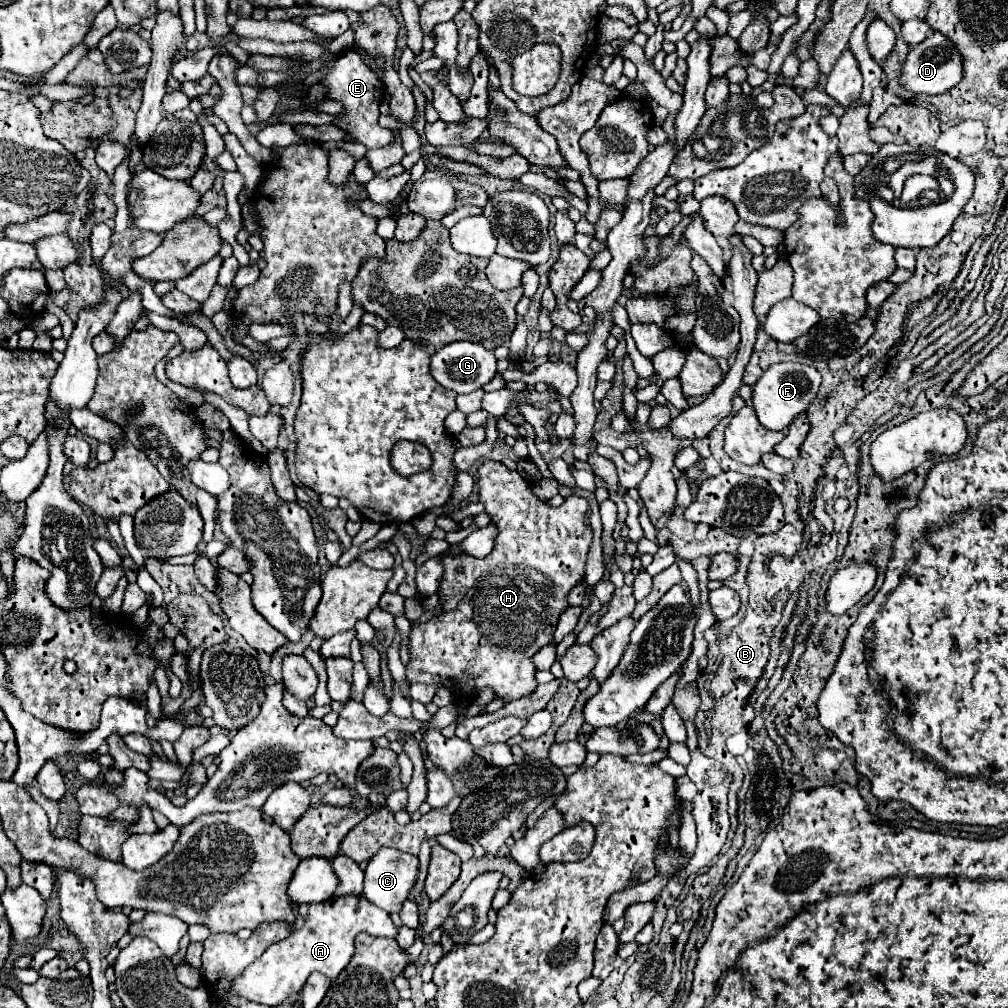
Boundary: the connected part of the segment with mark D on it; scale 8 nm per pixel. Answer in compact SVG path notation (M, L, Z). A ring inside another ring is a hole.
M934 32L906 54L898 82L900 86L904 86L914 94L938 96L954 88L960 78L962 78L962 58L958 56L958 50L954 48L954 44L950 44L950 40L946 40L946 36L942 36L940 32Z

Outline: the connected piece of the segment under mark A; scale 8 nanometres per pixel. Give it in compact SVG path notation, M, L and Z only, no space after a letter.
M340 896L310 904L304 926L288 938L274 942L258 960L254 960L240 976L230 982L228 994L266 1006L278 1006L284 998L302 990L302 984L306 984L306 976L310 976L310 972L322 972L334 980L334 976L338 976L338 972L342 972L342 968L346 968L350 962L354 952L354 938L360 932L370 936L396 938L398 930L390 916L378 906L370 904L364 896Z

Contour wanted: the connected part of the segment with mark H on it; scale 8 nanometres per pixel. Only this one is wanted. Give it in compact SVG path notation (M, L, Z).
M494 460L480 464L476 474L478 500L484 504L484 512L490 516L490 522L498 528L498 534L494 536L494 548L484 558L474 558L466 552L458 556L442 556L444 574L438 588L442 612L410 630L410 660L406 664L406 678L412 684L424 682L448 688L456 702L464 700L468 704L476 702L484 688L492 688L494 698L502 698L506 704L510 700L528 696L538 686L534 678L536 666L532 656L542 646L550 644L558 616L568 608L568 592L580 580L584 580L584 562L592 544L592 528L584 524L588 500L582 496L570 496L566 498L566 504L550 506L532 492L524 476Z

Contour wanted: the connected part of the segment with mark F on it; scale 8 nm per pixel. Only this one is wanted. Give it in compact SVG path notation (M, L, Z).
M794 362L772 364L752 386L752 404L760 424L768 430L786 430L790 420L794 420L794 416L802 414L810 406L810 402L818 392L820 382L822 382L822 376L812 366L794 364Z

